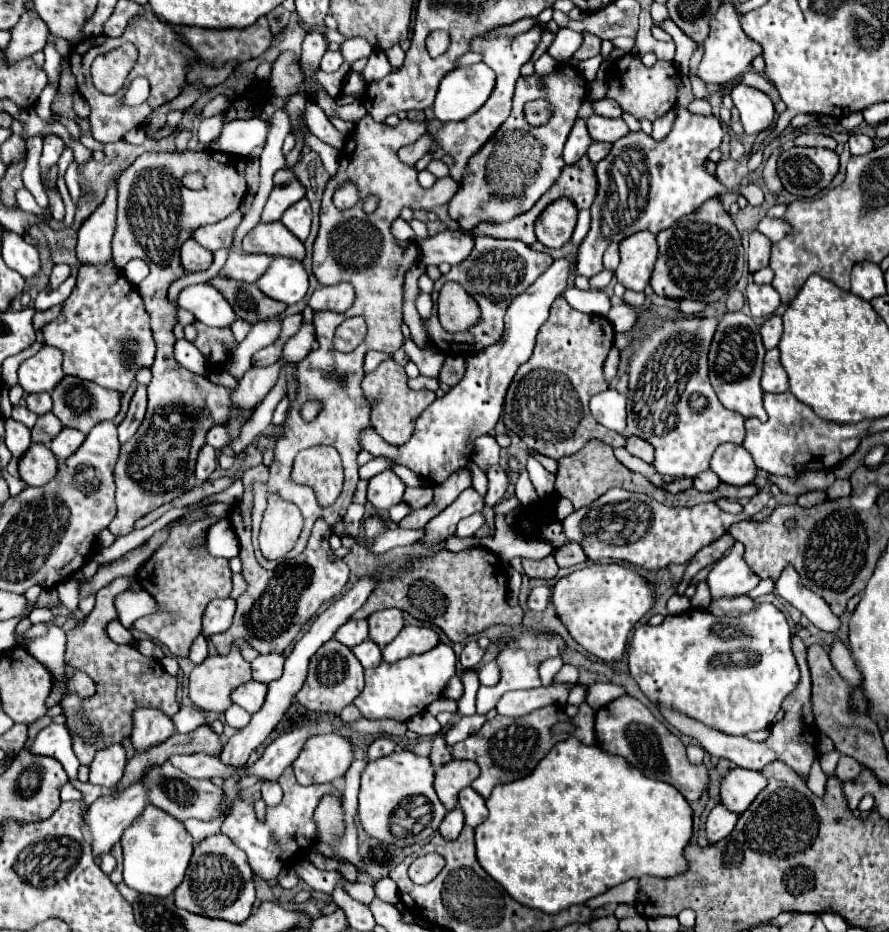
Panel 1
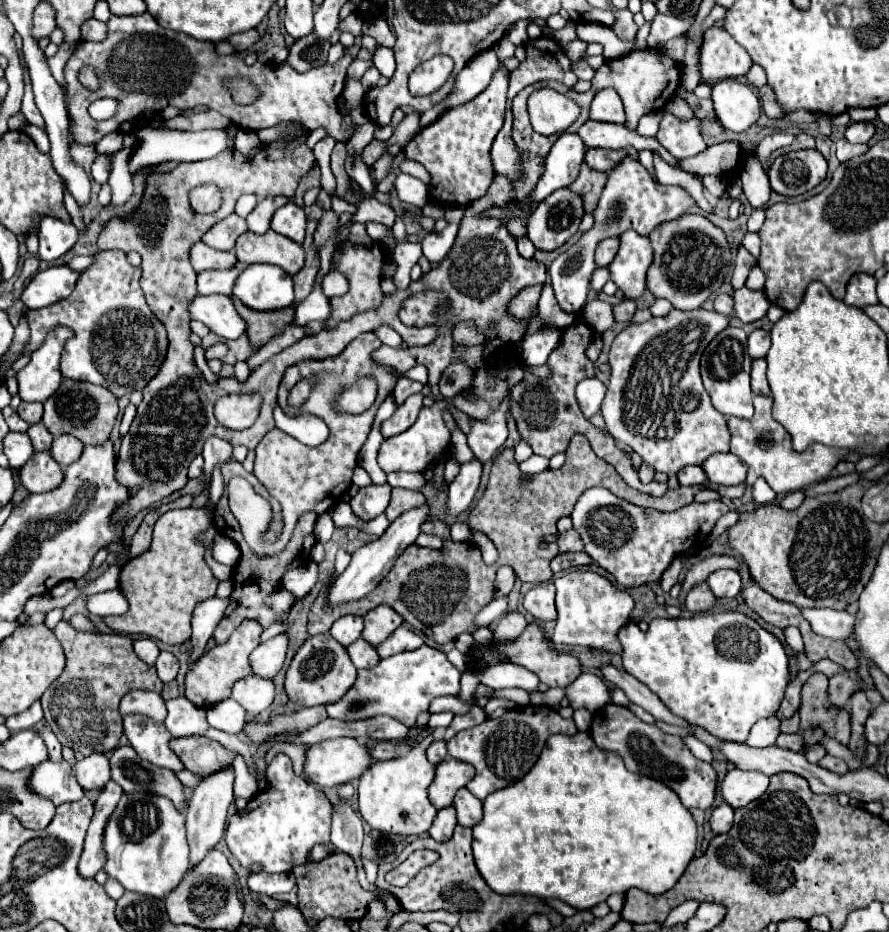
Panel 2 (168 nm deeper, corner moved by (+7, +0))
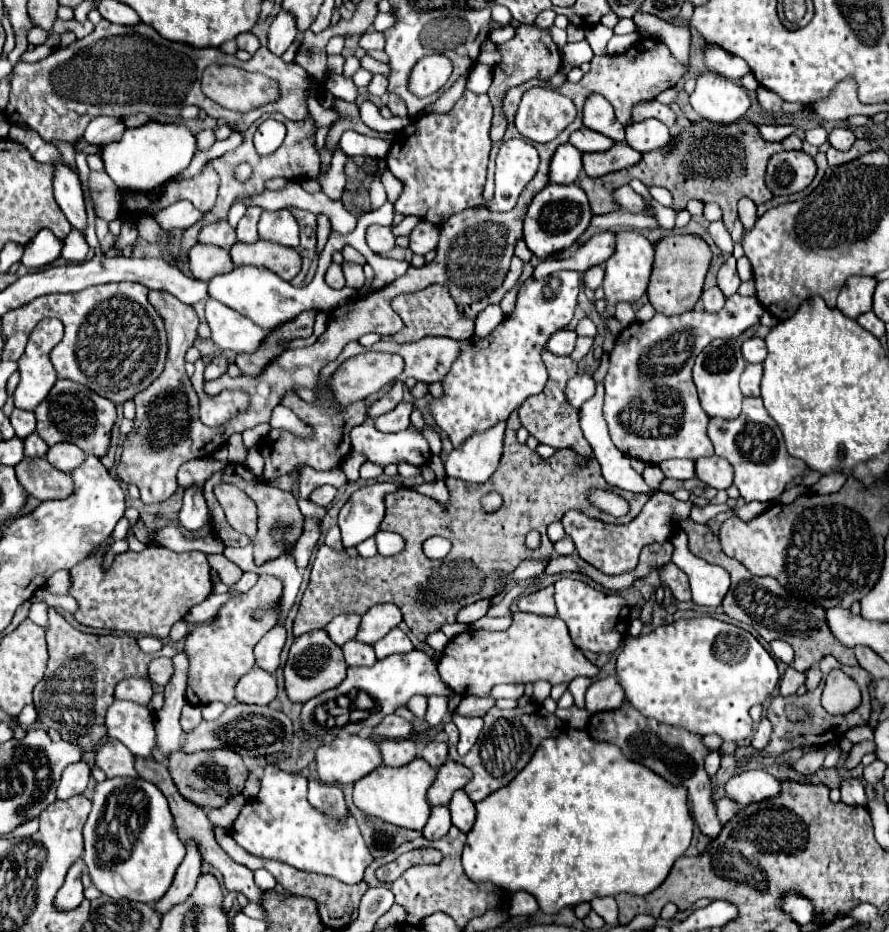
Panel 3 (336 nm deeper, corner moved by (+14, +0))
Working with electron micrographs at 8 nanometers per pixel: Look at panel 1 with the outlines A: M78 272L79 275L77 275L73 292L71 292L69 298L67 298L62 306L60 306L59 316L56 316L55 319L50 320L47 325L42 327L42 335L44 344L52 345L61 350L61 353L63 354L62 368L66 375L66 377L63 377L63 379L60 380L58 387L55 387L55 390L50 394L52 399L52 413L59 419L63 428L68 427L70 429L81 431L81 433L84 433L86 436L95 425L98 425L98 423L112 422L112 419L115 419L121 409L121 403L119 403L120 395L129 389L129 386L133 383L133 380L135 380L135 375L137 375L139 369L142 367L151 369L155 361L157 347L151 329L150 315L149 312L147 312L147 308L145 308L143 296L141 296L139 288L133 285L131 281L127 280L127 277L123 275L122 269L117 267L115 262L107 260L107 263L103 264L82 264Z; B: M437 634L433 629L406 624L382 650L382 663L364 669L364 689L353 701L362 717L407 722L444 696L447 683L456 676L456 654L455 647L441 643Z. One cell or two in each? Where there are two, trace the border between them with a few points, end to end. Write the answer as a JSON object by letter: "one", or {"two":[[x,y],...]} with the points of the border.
{"A":{"two":[[66,376],[72,375],[92,380],[104,388],[114,389],[120,394]]},"B":{"two":[[440,642],[424,652],[410,654],[392,662],[383,660]]}}

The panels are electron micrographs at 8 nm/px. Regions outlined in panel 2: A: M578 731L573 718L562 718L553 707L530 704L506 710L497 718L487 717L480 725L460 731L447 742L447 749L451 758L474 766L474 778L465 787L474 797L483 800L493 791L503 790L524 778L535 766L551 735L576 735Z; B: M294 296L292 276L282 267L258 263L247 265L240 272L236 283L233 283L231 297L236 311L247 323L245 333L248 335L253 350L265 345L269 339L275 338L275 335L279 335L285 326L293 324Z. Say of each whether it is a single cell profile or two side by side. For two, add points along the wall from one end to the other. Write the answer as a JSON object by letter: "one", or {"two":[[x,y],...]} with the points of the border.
{"A":"one","B":{"two":[[232,297],[237,297],[252,309],[268,310],[292,306]]}}

